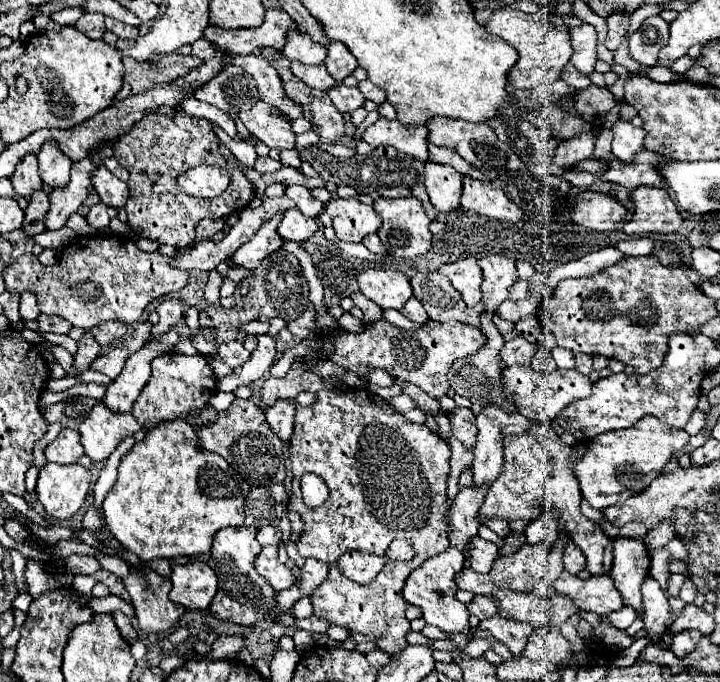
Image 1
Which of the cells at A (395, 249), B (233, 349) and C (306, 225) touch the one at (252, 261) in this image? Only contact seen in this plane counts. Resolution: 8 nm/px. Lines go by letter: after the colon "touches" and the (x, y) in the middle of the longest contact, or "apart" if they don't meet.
A: apart
B: apart
C: touches (276, 228)

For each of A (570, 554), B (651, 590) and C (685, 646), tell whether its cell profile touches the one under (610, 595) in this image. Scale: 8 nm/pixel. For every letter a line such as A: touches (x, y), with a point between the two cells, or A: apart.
A: touches (569, 573)
B: apart
C: apart

